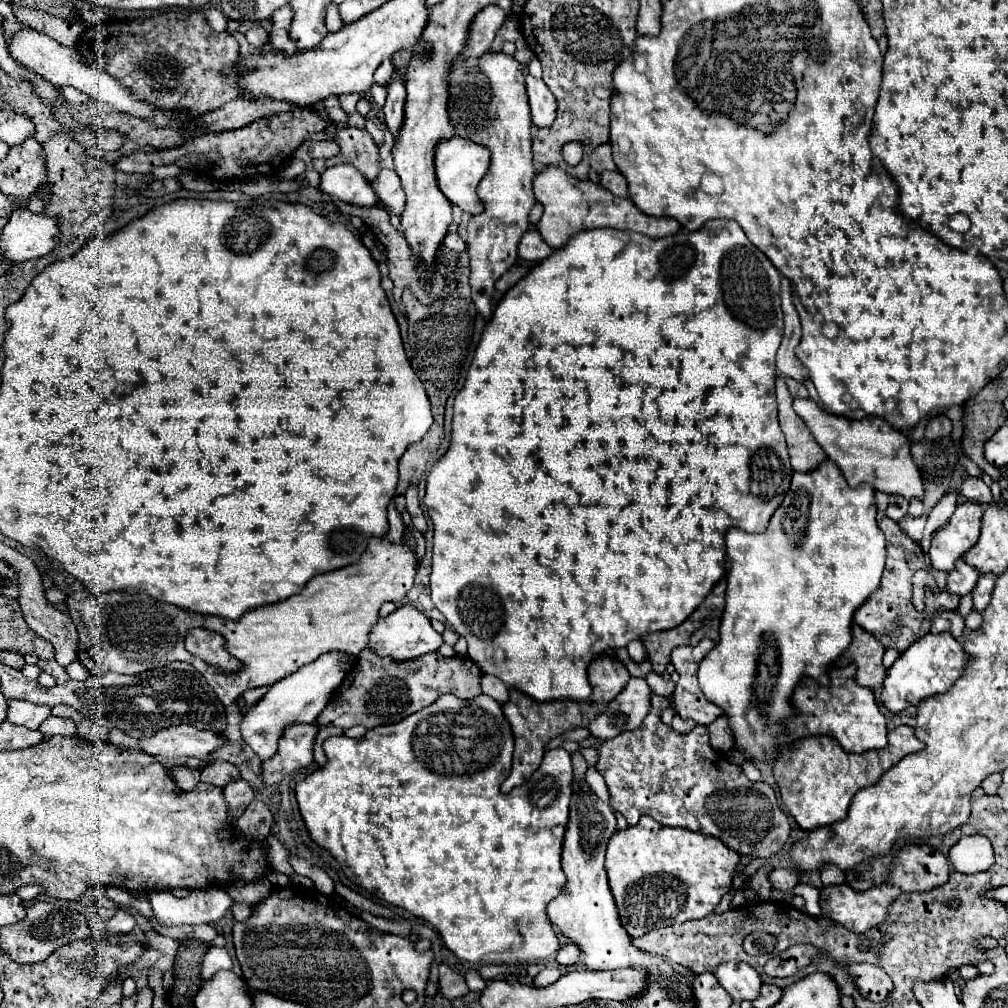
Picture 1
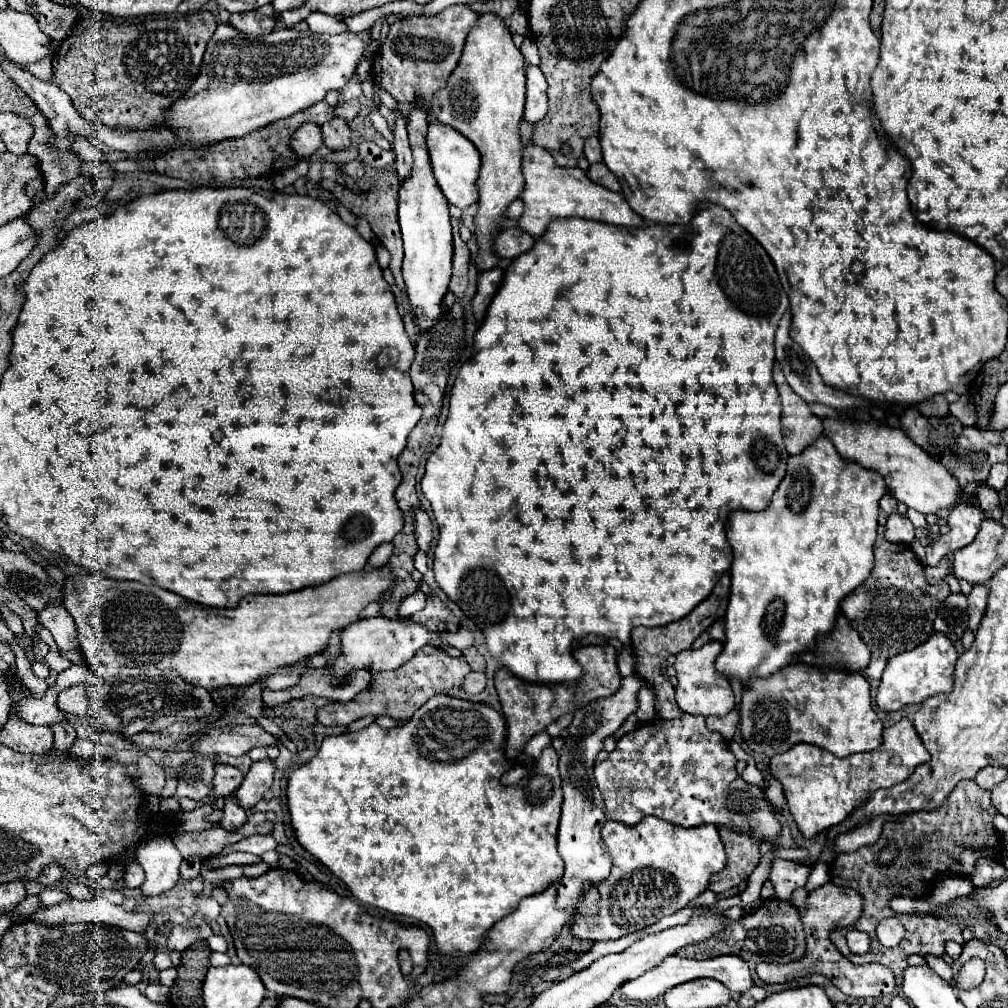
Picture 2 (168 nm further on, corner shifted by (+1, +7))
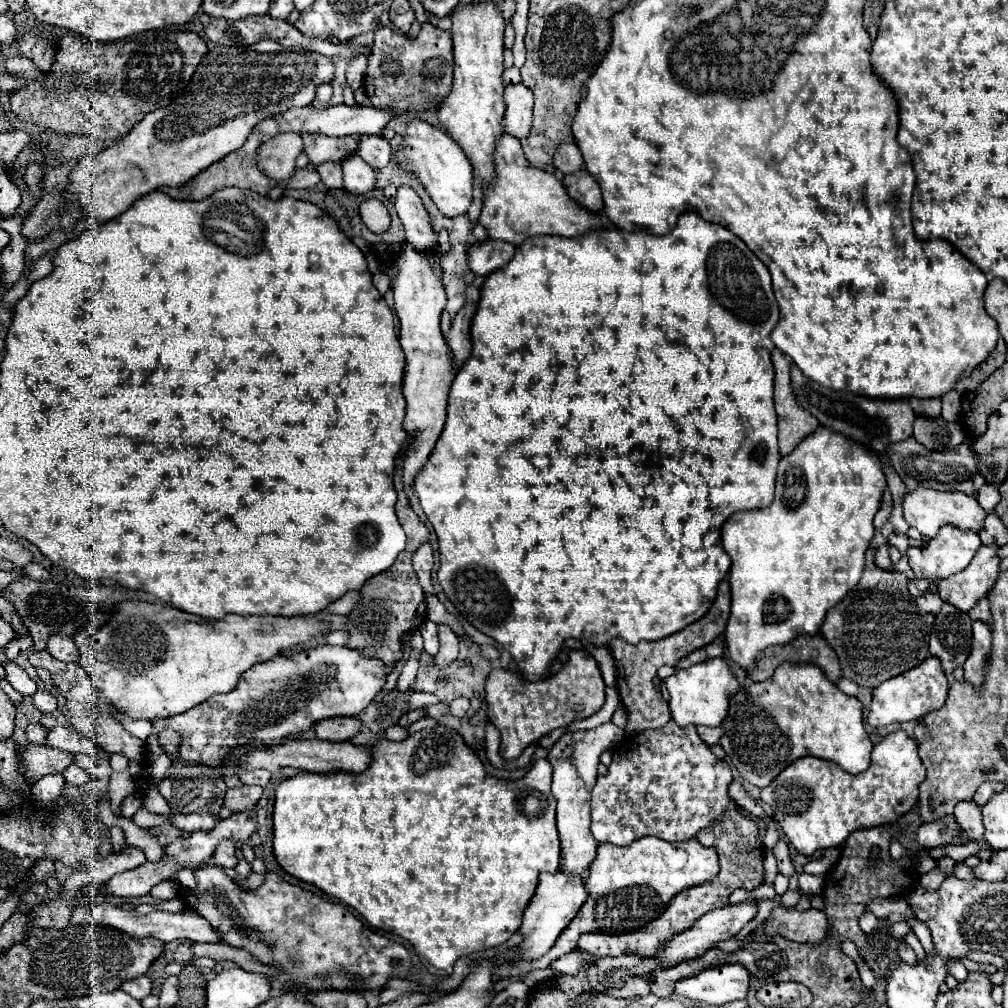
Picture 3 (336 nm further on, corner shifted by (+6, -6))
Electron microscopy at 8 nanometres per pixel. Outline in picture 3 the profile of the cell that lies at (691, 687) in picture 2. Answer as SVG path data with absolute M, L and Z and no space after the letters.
M712 658L690 666L686 670L676 670L670 678L666 678L666 690L670 694L670 714L678 726L702 724L702 726L720 726L728 712L730 694L740 690L740 684L732 670L728 668L724 658Z

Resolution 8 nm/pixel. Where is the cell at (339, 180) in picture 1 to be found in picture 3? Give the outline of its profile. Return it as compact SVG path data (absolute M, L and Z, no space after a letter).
M352 154L342 162L344 172L344 188L350 194L366 194L376 188L376 172L372 166L368 166L358 154Z

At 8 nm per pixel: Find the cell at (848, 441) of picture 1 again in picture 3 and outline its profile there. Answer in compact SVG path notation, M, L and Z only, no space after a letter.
M918 488L916 492L906 494L904 498L904 518L916 528L924 538L934 538L942 526L954 526L960 530L976 530L984 528L986 512L980 508L974 496L966 496L962 492L938 492L930 488Z

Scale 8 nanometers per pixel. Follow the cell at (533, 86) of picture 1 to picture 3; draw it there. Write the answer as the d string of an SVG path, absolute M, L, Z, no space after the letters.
M510 84L504 90L504 132L514 138L526 138L532 124L534 94L524 84Z

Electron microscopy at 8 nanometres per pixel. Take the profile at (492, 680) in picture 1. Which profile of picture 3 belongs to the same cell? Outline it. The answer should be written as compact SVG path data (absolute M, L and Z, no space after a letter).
M460 696L460 698L456 698L456 700L450 702L450 712L454 716L464 716L468 712L468 706L470 706L470 700L464 698L464 696Z

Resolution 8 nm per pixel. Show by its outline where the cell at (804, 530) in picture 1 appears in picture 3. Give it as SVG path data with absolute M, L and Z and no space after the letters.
M820 426L792 454L784 456L776 476L776 496L768 508L732 514L722 526L722 544L732 558L732 612L726 626L730 658L744 670L756 666L756 656L774 644L788 644L798 634L816 634L826 612L852 590L864 572L864 552L874 536L874 516L886 488L884 468L866 446Z

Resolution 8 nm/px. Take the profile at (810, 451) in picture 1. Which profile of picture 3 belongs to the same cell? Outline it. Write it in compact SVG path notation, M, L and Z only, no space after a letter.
M772 350L772 364L776 370L774 378L774 406L778 412L778 440L780 440L780 454L788 456L794 446L812 434L820 422L796 404L796 396L792 396L790 386L790 366L792 362L778 350Z

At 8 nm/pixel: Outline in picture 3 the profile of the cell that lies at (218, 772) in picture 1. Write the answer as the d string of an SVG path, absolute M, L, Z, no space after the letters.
M260 786L232 788L232 790L226 792L224 804L226 804L226 808L230 808L232 812L246 812L246 810L256 808L260 796L262 796L262 788L260 788Z

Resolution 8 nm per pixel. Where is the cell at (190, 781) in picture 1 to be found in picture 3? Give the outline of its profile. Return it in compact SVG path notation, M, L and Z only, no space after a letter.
M222 778L218 780L162 780L158 786L160 794L166 798L166 802L172 808L172 820L180 830L186 832L196 832L196 830L204 830L210 832L216 822L220 820L220 808L224 806L224 792L226 792L226 784Z

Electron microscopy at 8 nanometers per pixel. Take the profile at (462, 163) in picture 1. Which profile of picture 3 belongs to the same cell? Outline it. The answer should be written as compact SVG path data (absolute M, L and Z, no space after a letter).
M414 118L406 126L402 150L398 152L398 156L400 166L422 182L428 196L444 216L454 218L466 214L468 206L472 204L472 164L466 158L460 144L456 144L456 140L452 140L452 136L448 136L446 130Z

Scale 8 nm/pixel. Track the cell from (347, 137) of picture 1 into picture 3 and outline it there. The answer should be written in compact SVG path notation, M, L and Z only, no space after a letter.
M300 134L304 140L304 152L312 166L320 166L324 162L342 162L350 154L354 154L354 146L350 138L330 138L324 134Z

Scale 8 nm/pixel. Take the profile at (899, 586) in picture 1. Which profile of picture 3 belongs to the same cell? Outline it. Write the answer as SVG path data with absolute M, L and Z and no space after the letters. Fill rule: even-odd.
M870 546L866 550L864 574L856 586L858 590L852 588L824 618L820 632L836 652L842 676L860 688L876 688L884 680L916 668L930 656L930 624L940 612L942 600L934 592L928 592L928 600L912 598L906 584L908 578L902 572L880 570L874 564L874 548ZM920 602L924 602L924 608Z

